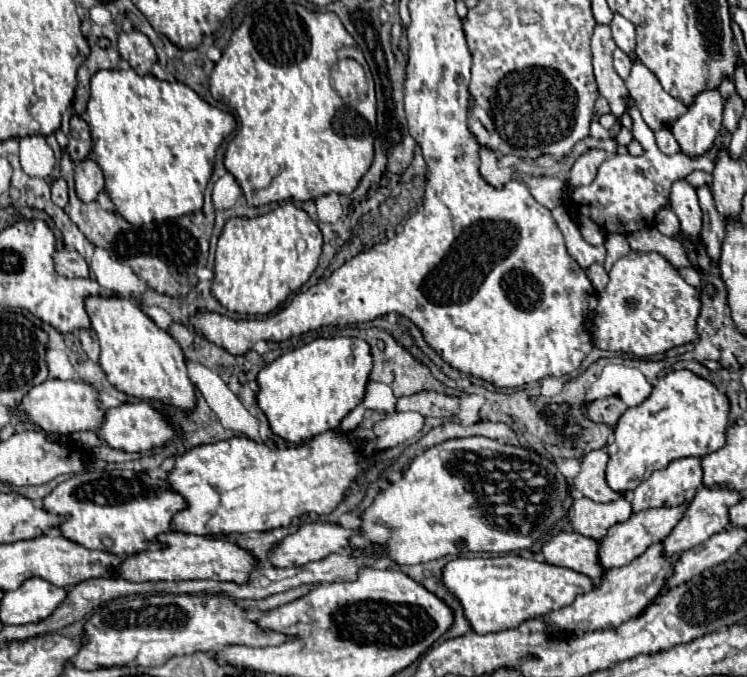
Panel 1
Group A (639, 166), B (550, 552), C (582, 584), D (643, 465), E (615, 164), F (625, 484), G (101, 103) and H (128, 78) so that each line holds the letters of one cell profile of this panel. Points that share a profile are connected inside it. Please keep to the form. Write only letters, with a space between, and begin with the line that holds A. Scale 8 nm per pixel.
A E
B
C
D F
G H

